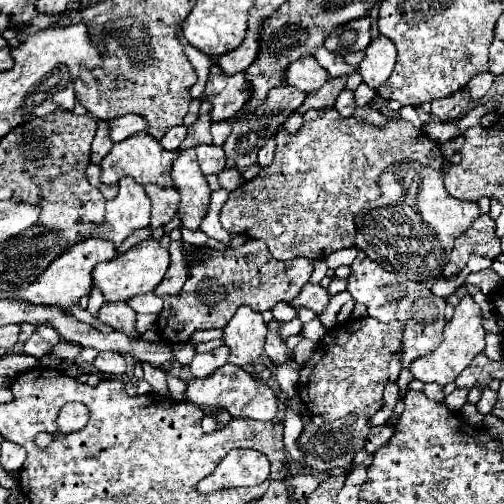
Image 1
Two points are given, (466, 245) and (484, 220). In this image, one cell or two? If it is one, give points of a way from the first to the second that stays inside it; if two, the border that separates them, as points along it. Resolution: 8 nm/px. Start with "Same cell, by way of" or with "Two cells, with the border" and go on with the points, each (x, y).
Same cell, by way of (481, 236)

